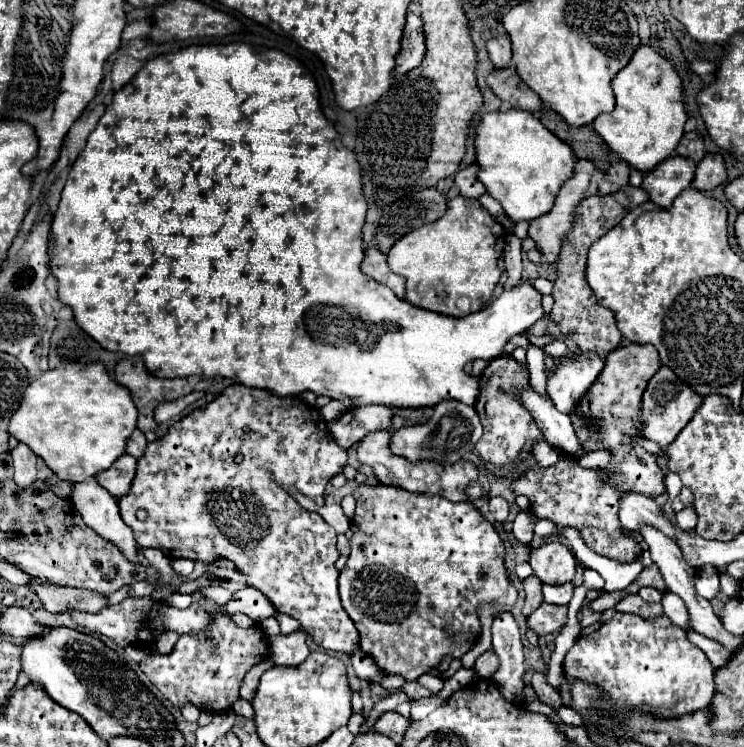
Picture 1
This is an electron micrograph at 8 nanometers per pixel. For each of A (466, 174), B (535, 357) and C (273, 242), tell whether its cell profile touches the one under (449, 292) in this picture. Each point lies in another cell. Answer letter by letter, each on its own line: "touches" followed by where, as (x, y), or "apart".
A: touches (466, 197)
B: apart
C: touches (443, 313)

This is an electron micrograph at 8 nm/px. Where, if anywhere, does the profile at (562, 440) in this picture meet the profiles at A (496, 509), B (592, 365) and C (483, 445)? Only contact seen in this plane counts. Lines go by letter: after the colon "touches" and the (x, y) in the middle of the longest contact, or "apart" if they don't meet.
A: apart
B: touches (556, 407)
C: touches (530, 413)

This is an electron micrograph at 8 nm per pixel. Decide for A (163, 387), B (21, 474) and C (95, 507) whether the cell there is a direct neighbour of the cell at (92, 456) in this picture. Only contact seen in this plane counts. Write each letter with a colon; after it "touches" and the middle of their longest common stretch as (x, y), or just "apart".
A: touches (131, 398)
B: touches (29, 448)
C: touches (84, 480)

